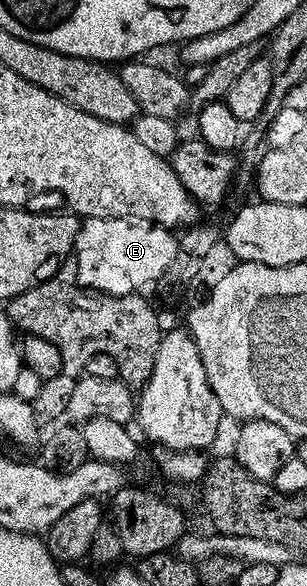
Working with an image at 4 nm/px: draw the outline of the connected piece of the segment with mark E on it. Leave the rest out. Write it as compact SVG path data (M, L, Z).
M113 217L112 219L101 219L105 221L93 221L84 226L79 238L79 259L81 283L92 290L100 290L105 294L113 294L116 297L136 294L144 290L144 285L152 281L160 282L171 263L177 258L179 248L178 238L172 237L170 230L165 227L158 227L148 219L135 217Z

